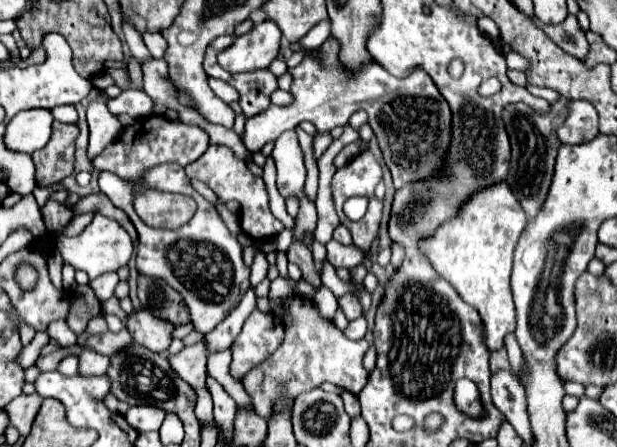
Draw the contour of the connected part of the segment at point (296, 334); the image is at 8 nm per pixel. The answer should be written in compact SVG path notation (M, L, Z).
M292 297L290 299L290 309L286 317L286 335L282 345L274 355L266 359L266 363L260 365L264 379L258 385L246 383L244 389L252 397L254 409L260 417L268 419L272 415L274 401L282 395L288 393L296 397L302 391L310 391L314 387L320 387L320 383L328 381L332 385L338 385L354 395L362 391L362 387L368 381L368 371L362 367L362 357L368 349L368 341L350 341L344 337L340 329L332 325L332 321L324 321L314 307L310 299L302 297Z

